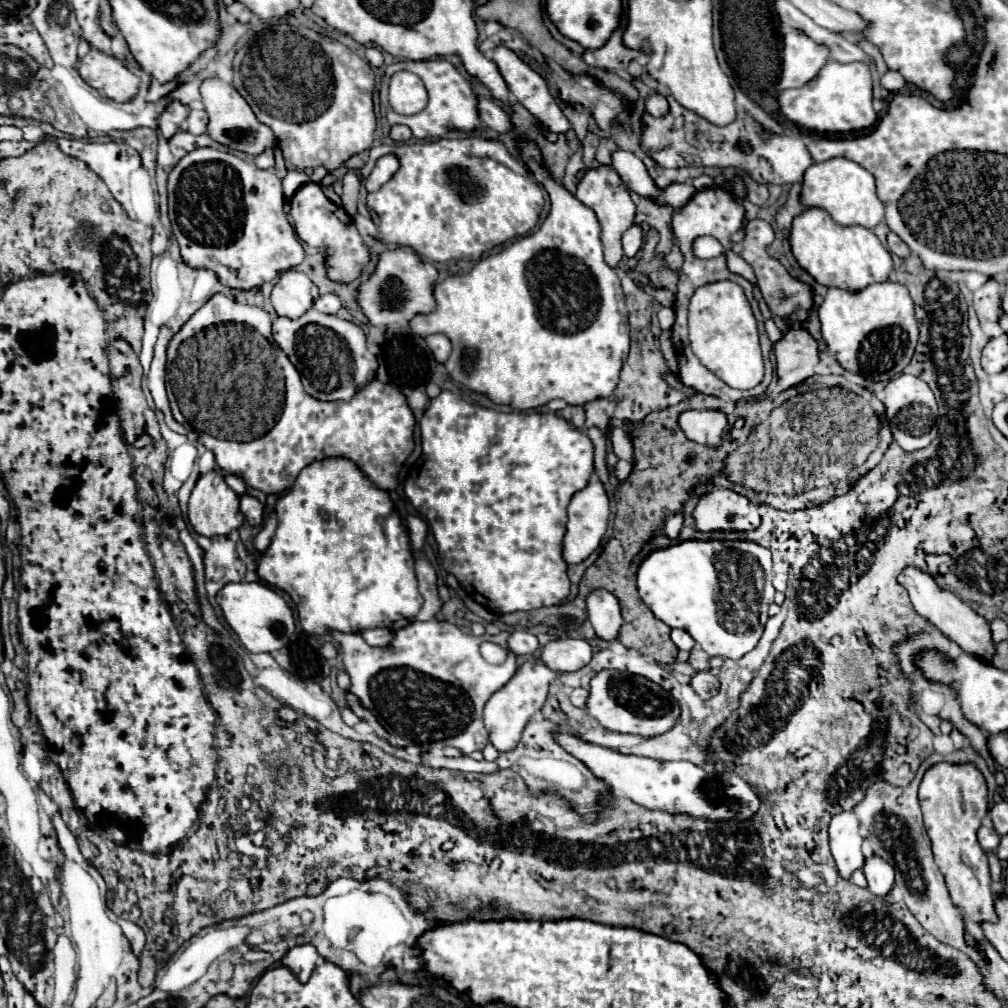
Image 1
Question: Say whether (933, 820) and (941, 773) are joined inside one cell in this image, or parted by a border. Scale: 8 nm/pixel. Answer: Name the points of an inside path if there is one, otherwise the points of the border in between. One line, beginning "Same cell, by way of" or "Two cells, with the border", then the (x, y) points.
Same cell, by way of (944, 800)

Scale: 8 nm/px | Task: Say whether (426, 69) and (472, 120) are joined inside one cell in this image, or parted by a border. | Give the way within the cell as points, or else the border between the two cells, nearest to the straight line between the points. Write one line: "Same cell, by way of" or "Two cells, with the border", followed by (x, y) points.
Same cell, by way of (468, 119)

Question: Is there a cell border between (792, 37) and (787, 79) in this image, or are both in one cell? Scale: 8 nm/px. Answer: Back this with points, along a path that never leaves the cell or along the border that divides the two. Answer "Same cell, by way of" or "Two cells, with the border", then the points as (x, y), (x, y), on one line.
Same cell, by way of (800, 58)

